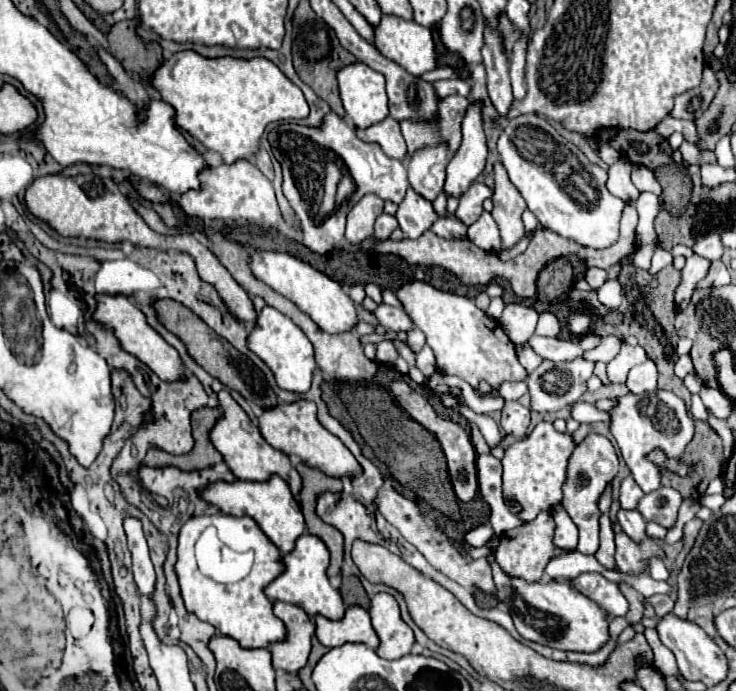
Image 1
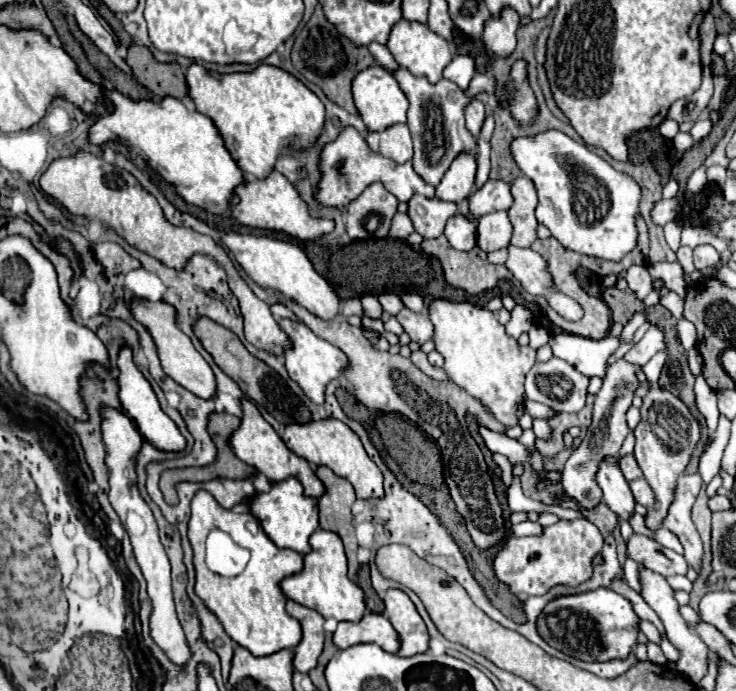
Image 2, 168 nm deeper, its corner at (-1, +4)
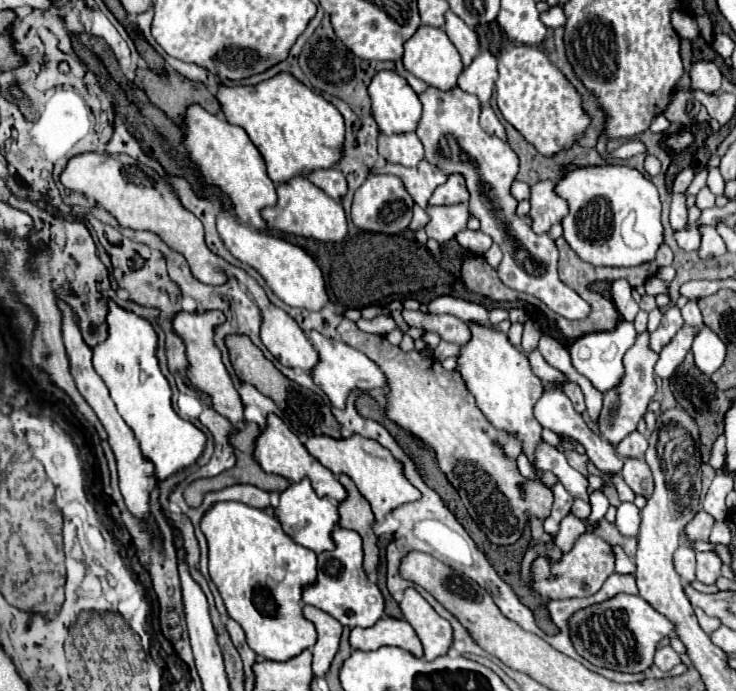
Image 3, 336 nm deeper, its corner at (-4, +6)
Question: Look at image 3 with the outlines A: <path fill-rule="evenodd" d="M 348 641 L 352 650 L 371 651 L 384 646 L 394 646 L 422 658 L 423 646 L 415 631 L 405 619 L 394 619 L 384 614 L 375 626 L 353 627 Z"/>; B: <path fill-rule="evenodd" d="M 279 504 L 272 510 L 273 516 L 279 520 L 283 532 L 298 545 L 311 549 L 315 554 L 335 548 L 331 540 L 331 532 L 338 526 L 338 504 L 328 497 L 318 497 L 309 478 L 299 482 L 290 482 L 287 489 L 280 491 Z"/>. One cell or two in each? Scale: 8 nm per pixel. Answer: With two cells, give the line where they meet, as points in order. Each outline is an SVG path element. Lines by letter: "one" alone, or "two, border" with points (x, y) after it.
A: one
B: one

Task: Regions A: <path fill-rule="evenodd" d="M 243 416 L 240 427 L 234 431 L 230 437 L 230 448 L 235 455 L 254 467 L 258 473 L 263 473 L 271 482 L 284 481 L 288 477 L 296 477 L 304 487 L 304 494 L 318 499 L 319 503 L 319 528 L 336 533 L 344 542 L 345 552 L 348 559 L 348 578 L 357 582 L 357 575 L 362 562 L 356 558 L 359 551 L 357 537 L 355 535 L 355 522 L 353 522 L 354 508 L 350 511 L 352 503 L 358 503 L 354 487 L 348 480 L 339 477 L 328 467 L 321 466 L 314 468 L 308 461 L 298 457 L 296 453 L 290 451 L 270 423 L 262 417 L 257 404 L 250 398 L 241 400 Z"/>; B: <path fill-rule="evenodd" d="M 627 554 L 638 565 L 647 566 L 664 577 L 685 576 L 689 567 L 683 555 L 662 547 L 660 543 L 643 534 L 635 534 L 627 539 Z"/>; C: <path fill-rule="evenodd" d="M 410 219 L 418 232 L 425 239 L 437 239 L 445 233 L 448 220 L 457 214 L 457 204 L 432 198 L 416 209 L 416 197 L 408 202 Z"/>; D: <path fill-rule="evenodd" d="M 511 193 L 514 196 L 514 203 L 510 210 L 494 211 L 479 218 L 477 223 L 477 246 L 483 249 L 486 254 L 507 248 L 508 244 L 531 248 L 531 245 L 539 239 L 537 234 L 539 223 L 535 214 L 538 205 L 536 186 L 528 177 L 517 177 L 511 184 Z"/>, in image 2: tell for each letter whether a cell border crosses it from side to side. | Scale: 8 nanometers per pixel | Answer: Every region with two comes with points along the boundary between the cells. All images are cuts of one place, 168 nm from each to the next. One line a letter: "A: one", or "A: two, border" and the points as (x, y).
A: two, border (315, 468), (315, 475), (325, 488), (323, 495), (317, 498)
B: one
C: one
D: two, border (507, 210), (506, 212), (512, 226), (511, 243)

